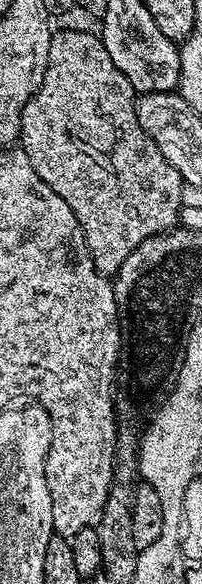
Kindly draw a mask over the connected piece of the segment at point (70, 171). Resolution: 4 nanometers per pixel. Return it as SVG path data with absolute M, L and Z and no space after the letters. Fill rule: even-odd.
M57 29L52 35L46 76L36 94L33 94L26 104L26 108L22 108L22 116L20 117L18 142L19 145L24 145L22 147L24 157L36 169L40 179L50 188L54 188L54 192L58 192L58 196L62 196L66 200L66 204L70 204L70 208L74 208L74 216L78 216L78 224L82 228L84 239L88 242L88 251L92 253L94 264L100 271L109 276L115 275L119 271L121 264L126 260L126 256L130 256L130 252L134 252L134 248L138 248L138 244L142 244L142 240L155 234L167 234L169 230L173 229L179 223L176 221L179 220L180 210L182 211L184 206L182 200L182 188L186 185L184 178L178 172L178 168L174 168L174 164L170 164L170 160L166 160L166 156L162 154L158 144L142 128L140 117L136 114L137 101L138 92L132 87L128 77L120 71L118 64L114 64L114 60L110 58L110 52L106 52L103 37L96 35L95 38L94 35L87 34L84 30Z

